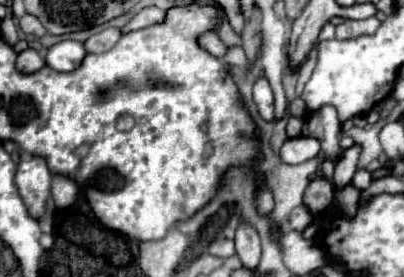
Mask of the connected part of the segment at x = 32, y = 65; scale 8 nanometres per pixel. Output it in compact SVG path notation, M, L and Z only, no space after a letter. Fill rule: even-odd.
M34 48L22 50L22 52L18 54L18 58L16 58L16 68L18 68L20 72L26 72L26 74L36 72L36 70L40 70L42 66L44 66L44 58L42 58Z

